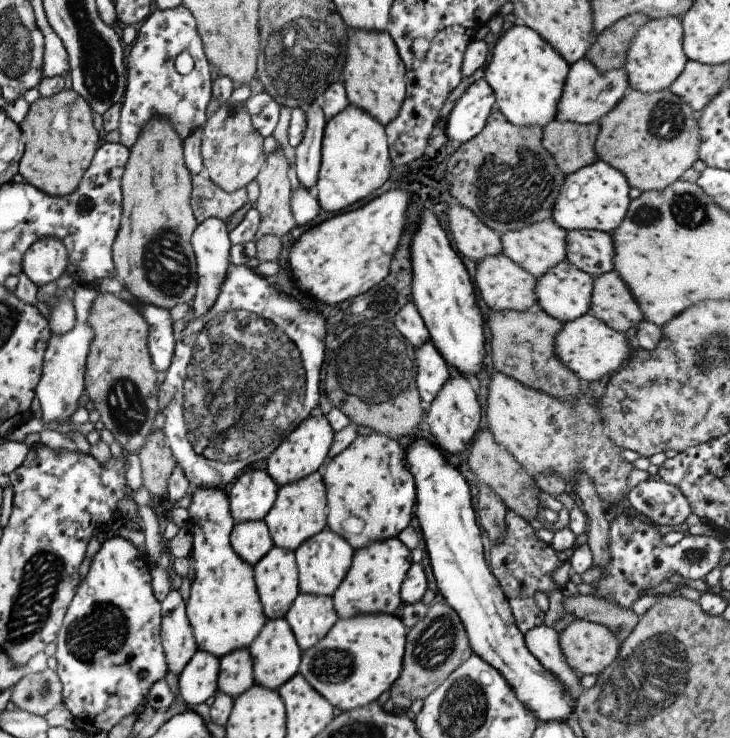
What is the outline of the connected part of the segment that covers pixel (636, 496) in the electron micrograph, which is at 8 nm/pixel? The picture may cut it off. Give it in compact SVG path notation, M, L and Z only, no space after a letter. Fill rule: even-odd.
M656 477L637 484L626 495L631 507L655 526L679 526L692 513L680 488Z

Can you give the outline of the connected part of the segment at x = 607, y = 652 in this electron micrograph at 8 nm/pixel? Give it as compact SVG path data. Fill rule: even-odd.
M575 619L558 634L565 662L579 676L597 676L617 658L619 640L607 626Z

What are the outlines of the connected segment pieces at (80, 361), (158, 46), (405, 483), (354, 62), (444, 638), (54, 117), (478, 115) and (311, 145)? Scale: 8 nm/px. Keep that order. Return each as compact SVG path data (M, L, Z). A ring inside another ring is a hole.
M74 283L73 289L73 328L65 334L50 334L47 340L47 346L43 352L43 362L41 362L41 376L39 382L35 384L35 396L41 407L41 419L26 417L20 426L17 426L10 434L7 434L5 440L9 442L23 442L24 437L29 433L39 433L48 422L59 422L59 425L71 427L69 416L77 410L79 406L79 397L84 393L84 372L89 344L93 342L93 330L87 324L87 314L89 306L95 300L97 294L94 286Z
M181 4L169 10L153 10L143 20L130 45L131 50L127 54L125 91L120 103L117 124L118 143L129 150L135 144L141 128L151 118L167 120L181 140L195 128L201 128L206 122L206 106L212 99L211 68L189 10ZM183 50L193 59L193 68L185 76L178 74L174 68L174 60Z
M375 432L367 436L357 435L343 452L325 462L320 473L326 495L326 529L341 536L353 551L396 538L409 526L414 516L415 482L405 464L405 450L397 441Z
M349 29L341 81L349 104L375 118L381 126L389 124L399 114L405 98L404 76L403 62L386 31Z
M443 601L428 607L427 613L421 620L406 632L401 671L397 676L397 682L393 682L388 690L389 699L393 703L393 712L399 716L406 712L415 700L425 699L432 694L433 690L471 654L472 651L457 612Z
M71 89L31 102L28 114L18 125L25 138L24 152L18 161L18 174L23 182L55 197L69 195L78 188L81 176L102 142L102 136L93 127L92 114L85 100Z
M475 80L465 88L463 95L455 102L447 116L445 136L452 144L461 145L477 136L487 116L495 108L495 98L485 80Z
M319 100L309 105L305 120L305 130L295 152L295 173L301 188L312 191L320 168L320 148L323 138L325 118Z

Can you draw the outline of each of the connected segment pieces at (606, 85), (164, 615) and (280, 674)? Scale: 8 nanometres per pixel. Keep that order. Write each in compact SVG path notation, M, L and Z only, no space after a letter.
M581 58L569 65L562 96L559 96L559 100L557 100L557 112L553 119L580 124L596 123L621 100L621 96L628 86L624 68L599 72L587 58Z
M171 589L160 603L161 612L161 647L167 671L179 677L185 664L198 651L191 626L185 613L185 602L178 590Z
M284 618L267 619L259 634L247 649L252 659L252 674L254 684L267 688L267 690L279 689L289 678L298 674L301 662L301 650L298 648L295 638L285 622Z

